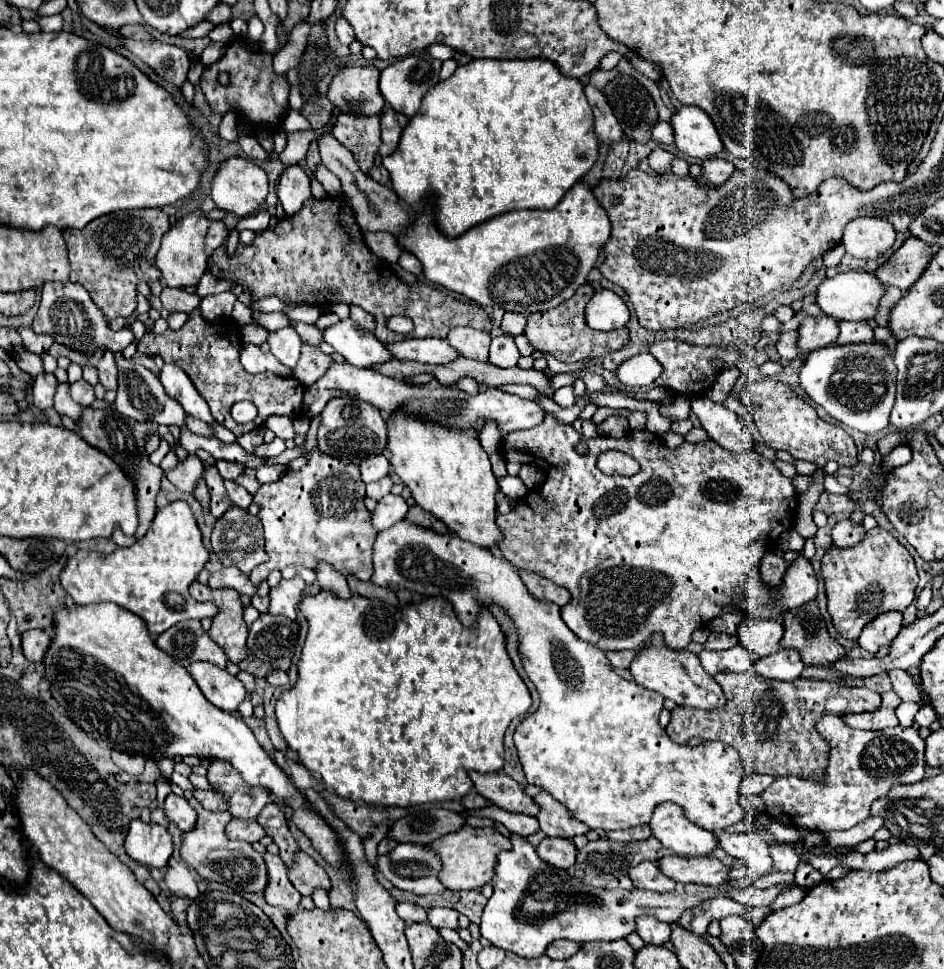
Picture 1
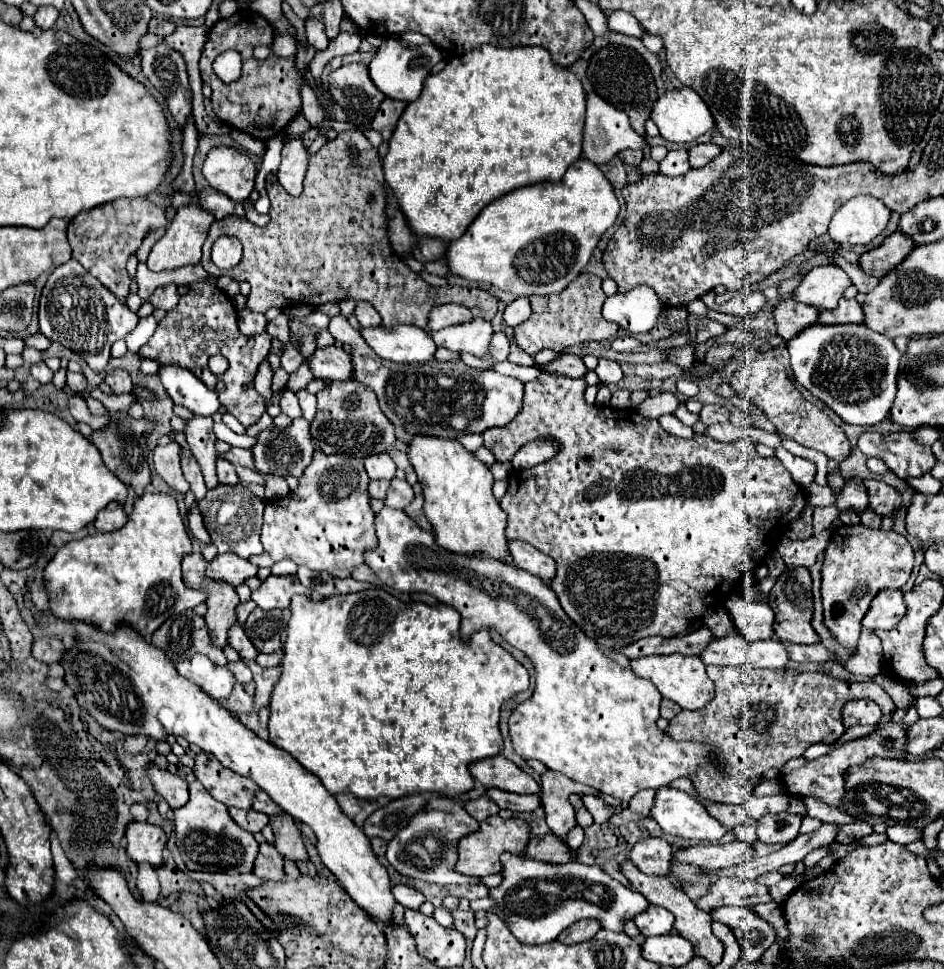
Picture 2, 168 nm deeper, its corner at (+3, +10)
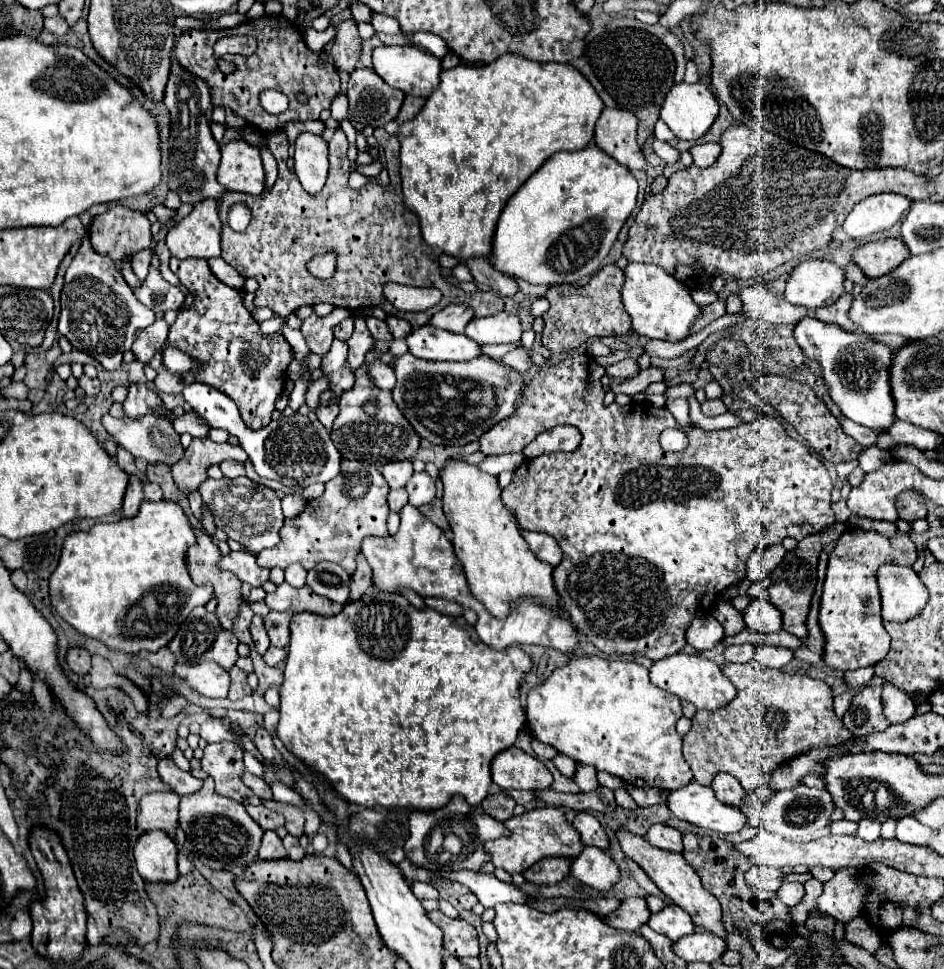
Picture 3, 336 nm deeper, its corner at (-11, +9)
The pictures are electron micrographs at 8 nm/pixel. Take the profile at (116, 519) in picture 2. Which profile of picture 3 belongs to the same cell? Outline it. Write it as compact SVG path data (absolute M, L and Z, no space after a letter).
M131 476L131 482L127 486L125 498L123 498L123 506L121 506L121 518L135 518L135 514L139 512L139 504L143 500L143 488L137 476Z

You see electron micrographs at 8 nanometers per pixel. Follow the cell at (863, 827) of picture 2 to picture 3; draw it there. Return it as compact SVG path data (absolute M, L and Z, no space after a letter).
M841 820L841 822L833 822L829 828L831 828L831 834L857 834L859 824L849 822L849 820Z

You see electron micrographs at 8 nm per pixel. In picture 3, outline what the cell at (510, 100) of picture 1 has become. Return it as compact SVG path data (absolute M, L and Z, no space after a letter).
M503 54L501 58L497 58L491 64L485 66L455 66L451 70L443 70L441 72L441 84L439 88L427 98L423 110L409 122L405 122L399 128L399 142L401 142L401 186L403 186L403 200L405 206L409 206L421 220L421 234L425 238L425 242L449 256L455 258L471 258L471 256L487 256L491 252L491 236L495 232L495 224L497 218L503 210L503 206L507 204L507 200L517 192L517 188L521 184L525 184L525 180L529 180L529 176L533 176L555 152L561 150L583 150L591 144L593 140L593 128L595 122L599 118L603 110L603 102L599 98L599 94L595 94L595 88L587 82L587 78L583 78L583 74L579 74L579 70L575 70L569 64L559 64L559 62L535 62L529 58L523 58L519 54Z

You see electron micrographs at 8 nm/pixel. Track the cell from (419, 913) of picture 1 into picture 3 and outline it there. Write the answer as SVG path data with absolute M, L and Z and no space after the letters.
M413 882L413 884L411 884L411 890L413 890L413 894L415 894L419 900L427 900L427 898L437 900L437 898L439 898L439 892L437 892L431 884L427 884L427 882Z

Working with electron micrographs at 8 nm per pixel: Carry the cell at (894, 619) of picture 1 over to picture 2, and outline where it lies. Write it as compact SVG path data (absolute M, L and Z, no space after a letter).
M881 589L871 601L871 607L863 619L865 629L893 629L905 615L907 607L899 589Z

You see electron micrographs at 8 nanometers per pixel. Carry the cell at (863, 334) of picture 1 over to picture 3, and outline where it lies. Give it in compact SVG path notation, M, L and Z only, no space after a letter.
M843 294L835 304L819 308L815 312L815 318L819 318L821 322L837 324L845 330L853 330L853 322L851 322L851 318L847 318L847 310L851 310L851 298L853 298L853 294Z

